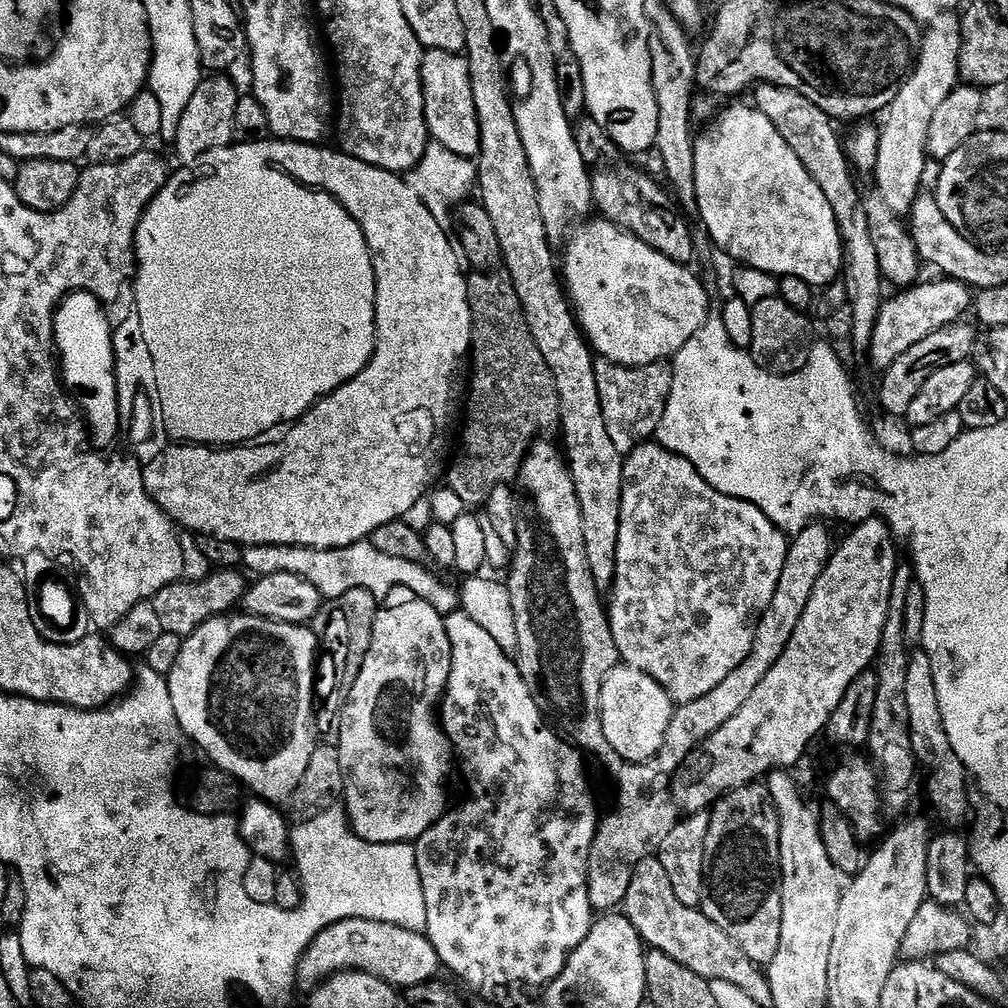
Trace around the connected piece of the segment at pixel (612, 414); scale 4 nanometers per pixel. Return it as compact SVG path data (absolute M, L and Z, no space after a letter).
M600 358L596 360L598 398L602 402L602 414L606 418L606 431L614 441L614 447L627 454L639 444L651 441L662 422L668 395L672 389L672 370L667 363L643 364L631 368Z

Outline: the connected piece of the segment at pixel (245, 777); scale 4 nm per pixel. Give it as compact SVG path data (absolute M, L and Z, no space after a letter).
M225 614L215 616L213 620L207 620L197 632L184 640L182 654L178 654L178 662L174 670L166 677L170 690L170 702L174 702L174 714L179 731L189 736L206 755L215 767L227 772L233 780L253 788L257 797L269 802L291 801L293 799L298 782L302 782L302 774L306 774L306 766L310 762L310 754L314 747L312 740L312 720L314 724L314 712L312 716L312 688L314 692L314 669L318 664L318 637L311 627L298 624L283 624L266 618L249 616L247 614Z

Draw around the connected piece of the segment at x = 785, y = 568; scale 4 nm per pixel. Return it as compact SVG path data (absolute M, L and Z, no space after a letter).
M813 522L791 537L786 562L782 565L782 578L778 578L778 590L774 590L774 598L770 601L770 606L766 606L766 610L762 614L760 624L756 627L756 637L752 643L752 649L750 654L746 654L742 666L738 666L733 672L726 674L726 679L720 685L714 686L714 690L710 690L710 694L706 694L689 704L679 705L675 709L674 716L678 721L678 728L680 724L681 753L687 754L691 752L696 745L701 744L714 730L718 730L727 720L734 718L734 714L738 714L738 710L742 710L742 702L746 702L746 698L750 698L750 694L754 694L758 682L762 682L762 678L766 678L766 674L770 674L770 666L774 666L774 662L778 662L782 650L790 642L790 638L806 610L806 602L810 602L810 594L814 594L814 586L818 582L818 578L822 578L822 570L826 570L828 560L834 551L834 539L832 540L831 534L822 525L823 523Z

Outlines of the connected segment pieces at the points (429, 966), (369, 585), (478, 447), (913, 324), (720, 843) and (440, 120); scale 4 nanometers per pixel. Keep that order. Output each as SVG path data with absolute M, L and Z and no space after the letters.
M339 920L318 933L301 954L298 976L315 985L337 972L365 972L385 980L397 990L411 990L435 981L436 971L441 968L438 954L425 933L406 930L390 922Z
M370 542L351 544L345 548L295 548L294 546L274 546L273 544L248 546L243 549L242 564L249 573L252 571L253 577L256 578L270 574L298 574L302 578L306 578L306 582L313 584L325 601L337 600L342 594L346 594L346 590L355 588L370 590L370 594L374 594L378 598L390 595L395 588L405 588L408 591L405 593L411 594L417 600L430 602L430 606L434 606L434 610L438 610L441 614L457 611L458 608L457 589L455 587L453 589L440 588L440 580L431 572L431 570L433 571L431 567L415 564L406 558L390 558L390 554L382 554Z
M496 270L491 274L485 274L482 272L473 271L471 275L467 277L468 281L468 301L470 302L470 314L472 315L472 350L470 353L470 368L472 364L472 389L468 392L468 413L463 413L462 416L462 428L464 424L464 433L460 436L460 449L455 449L454 455L451 457L450 463L446 468L446 484L447 487L452 488L455 494L458 494L458 497L462 498L462 502L466 506L472 506L472 504L480 504L480 506L487 505L488 496L493 490L495 490L499 484L511 485L515 481L516 477L520 475L520 467L524 461L524 457L528 455L528 449L530 445L537 438L543 437L545 434L552 434L548 432L557 431L560 428L560 403L558 402L558 386L554 386L554 374L550 374L550 366L546 366L546 358L542 358L542 350L538 350L538 342L534 342L534 334L530 334L530 326L526 326L526 314L522 310L522 302L518 302L518 293L514 290L514 282L511 278L508 277L507 271Z
M936 278L929 284L917 282L905 287L897 296L889 295L881 303L878 322L874 326L874 338L869 346L867 355L872 356L872 364L877 370L888 368L894 361L906 354L910 346L922 342L930 334L942 330L942 326L954 324L969 315L974 304L974 292L960 280Z
M748 786L721 795L711 805L706 834L706 862L701 912L728 935L758 966L771 964L782 938L782 894L780 893L780 815L768 795L767 787Z
M427 49L422 58L422 84L429 137L435 143L446 146L446 150L454 150L454 154L479 157L480 123L478 110L474 108L474 90L467 59L458 52Z

